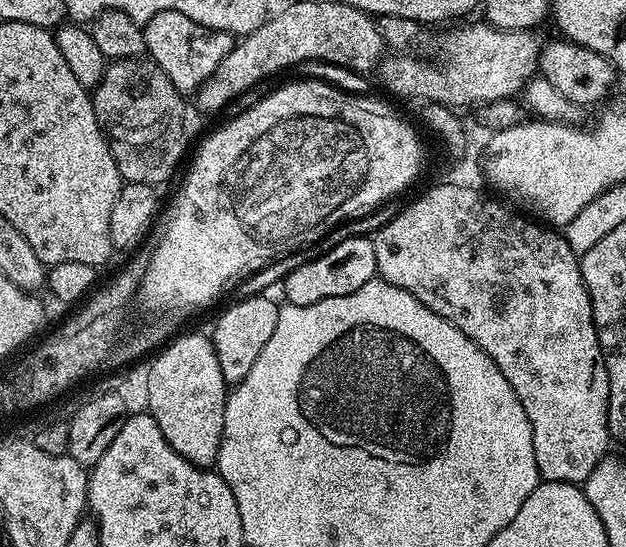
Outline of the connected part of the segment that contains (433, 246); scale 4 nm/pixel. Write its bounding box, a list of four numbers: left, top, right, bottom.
[373,181,609,485]

